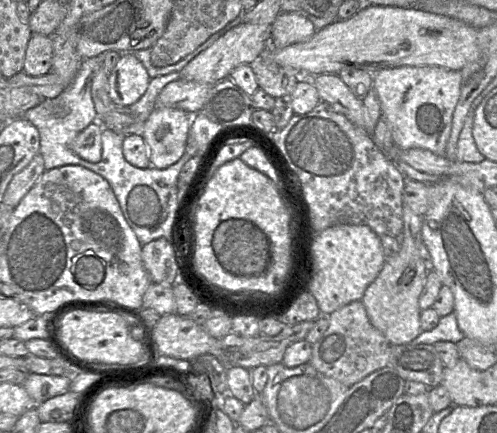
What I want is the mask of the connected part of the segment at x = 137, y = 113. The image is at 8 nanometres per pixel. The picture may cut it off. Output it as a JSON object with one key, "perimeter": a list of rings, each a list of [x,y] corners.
{"perimeter":[[[173,72],[168,75],[150,79],[144,95],[136,103],[128,107],[129,113],[134,118],[134,122],[123,128],[121,135],[127,136],[136,134],[142,136],[144,123],[155,108],[156,99],[159,93],[167,84],[176,81],[179,78],[179,73]]]}

